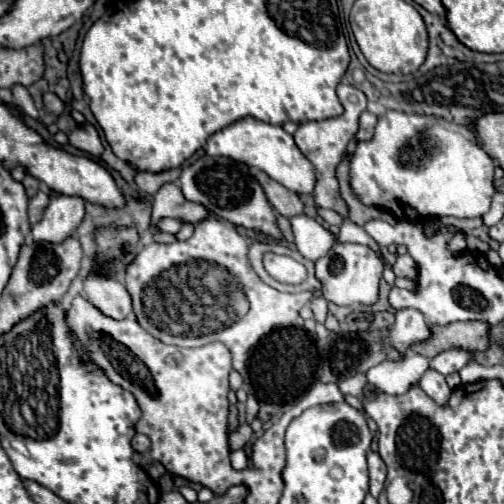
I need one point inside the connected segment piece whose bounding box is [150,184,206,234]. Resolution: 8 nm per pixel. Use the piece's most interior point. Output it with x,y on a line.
168,203

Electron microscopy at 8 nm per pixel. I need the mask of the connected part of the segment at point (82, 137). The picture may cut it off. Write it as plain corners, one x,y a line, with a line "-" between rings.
84,124
84,126
76,126
70,134
68,134
68,140
70,140
70,146
82,150
82,152
88,152
92,156
100,156
102,154
102,144
100,144
100,138
98,138
98,132
92,124

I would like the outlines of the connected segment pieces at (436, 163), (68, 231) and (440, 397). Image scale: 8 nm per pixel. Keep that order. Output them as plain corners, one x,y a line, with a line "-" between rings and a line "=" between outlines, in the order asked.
390,110
378,120
374,138
358,144
350,162
350,180
364,204
386,208
396,218
398,206
402,206
402,220
406,216
410,220
426,220
426,216
482,218
496,192
494,168
496,164
476,142
446,128
442,120
=
58,196
52,198
42,220
32,226
32,236
36,242
62,242
64,238
76,234
80,220
84,218
84,200
78,196
=
426,370
420,378
420,388
438,404
446,404
448,396
450,396
450,388
446,384
446,378
436,372
436,370

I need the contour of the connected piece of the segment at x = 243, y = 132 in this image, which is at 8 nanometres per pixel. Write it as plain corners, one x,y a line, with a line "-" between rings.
252,116
240,118
234,124
228,124
226,128
214,132
206,144
208,156
226,156
238,162
246,162
248,166
254,166
262,172
266,172
270,178
280,182
282,186
290,188
296,194
312,194
316,174
312,164
302,156
298,146
294,144
294,138
282,130
282,126
260,122

